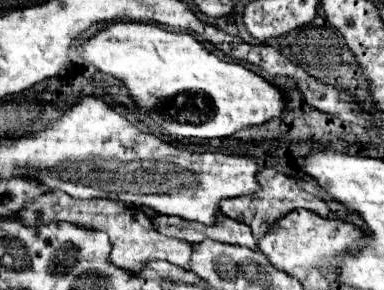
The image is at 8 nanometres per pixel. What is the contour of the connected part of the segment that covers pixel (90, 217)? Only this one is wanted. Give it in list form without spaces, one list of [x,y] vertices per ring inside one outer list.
[[[47,190],[39,200],[27,202],[19,216],[23,218],[25,224],[39,224],[39,222],[49,222],[49,220],[67,220],[67,222],[75,222],[75,224],[85,226],[85,228],[105,230],[109,234],[111,244],[113,244],[111,262],[115,266],[127,268],[129,272],[141,272],[143,266],[151,260],[167,260],[175,266],[187,268],[191,254],[193,254],[193,246],[189,242],[163,236],[157,230],[151,216],[147,216],[141,208],[127,206],[119,200],[105,200],[105,198],[75,200],[75,198],[67,196],[65,192]]]

